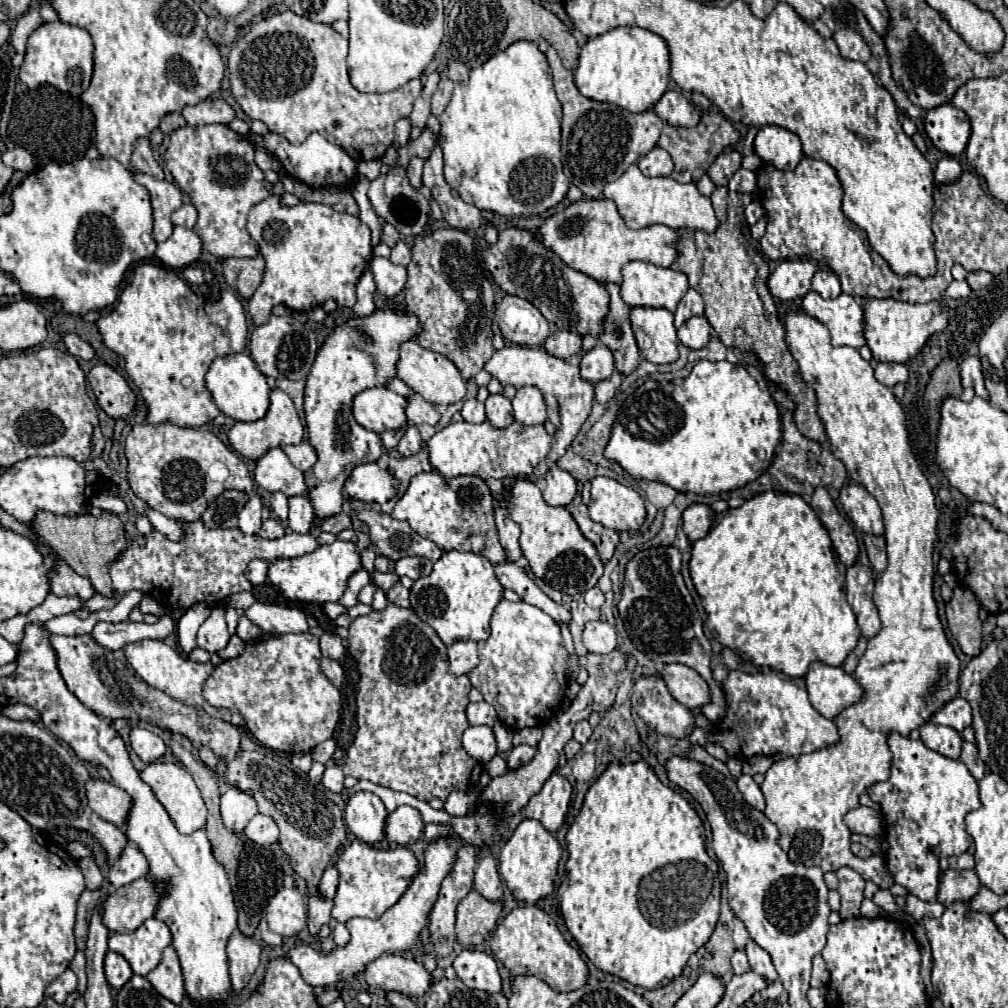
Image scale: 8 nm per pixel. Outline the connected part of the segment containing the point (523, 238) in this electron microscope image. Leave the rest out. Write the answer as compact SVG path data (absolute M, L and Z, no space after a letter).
M519 227L503 229L499 231L497 243L487 243L481 253L485 269L505 293L531 301L543 313L543 317L549 323L555 323L559 329L569 329L579 335L599 335L609 305L609 295L605 287L593 277L565 265L549 247L539 241L535 233Z

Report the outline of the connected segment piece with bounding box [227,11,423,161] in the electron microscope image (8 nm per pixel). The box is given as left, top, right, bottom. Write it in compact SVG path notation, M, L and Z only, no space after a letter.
M283 11L283 13L275 13L275 15L271 15L271 17L265 17L265 19L261 19L261 21L257 21L257 23L253 23L251 25L251 29L249 29L249 33L245 33L233 47L231 47L231 53L229 53L229 81L231 81L231 93L233 93L233 97L235 97L235 101L239 103L239 107L243 109L243 113L247 115L247 117L251 117L251 119L259 119L259 121L263 121L267 127L269 127L269 131L273 131L273 133L279 133L279 135L283 135L289 143L303 143L305 139L307 139L307 135L309 133L313 133L313 131L317 131L317 133L321 133L329 143L333 143L333 145L339 145L339 147L343 147L347 153L349 153L349 157L353 157L355 161L371 161L371 159L381 159L383 155L385 155L385 151L393 145L393 127L395 127L395 121L397 119L401 119L401 117L407 117L409 113L411 113L411 109L413 109L413 101L415 101L415 97L421 93L421 89L423 89L423 85L421 85L421 79L417 77L417 79L411 79L409 83L405 83L401 89L395 89L395 91L389 91L389 93L361 93L361 91L357 91L353 85L351 85L351 81L349 81L349 75L347 75L347 65L345 65L345 57L347 57L347 39L345 37L341 37L331 25L325 25L325 23L315 23L315 21L311 21L311 19L307 19L307 17L299 17L297 13L293 13L293 11Z

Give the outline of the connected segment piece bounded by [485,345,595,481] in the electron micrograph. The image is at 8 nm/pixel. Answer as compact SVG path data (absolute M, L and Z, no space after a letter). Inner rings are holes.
M521 345L503 347L501 351L495 351L493 357L485 363L485 371L489 371L493 377L497 377L503 385L515 385L515 387L535 385L543 393L543 397L547 401L547 419L557 427L557 433L555 433L551 453L545 459L541 459L533 467L533 473L527 477L531 481L543 479L545 473L549 471L549 467L555 465L565 455L567 447L573 443L581 425L589 417L591 403L593 403L593 397L595 397L593 383L581 379L579 365L575 361L553 357L553 355L545 353L543 347L521 347Z

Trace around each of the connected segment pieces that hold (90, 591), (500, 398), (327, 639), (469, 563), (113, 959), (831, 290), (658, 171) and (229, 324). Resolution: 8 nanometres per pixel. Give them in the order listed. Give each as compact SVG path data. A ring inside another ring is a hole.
M61 559L57 561L57 569L51 575L51 591L59 597L81 597L81 601L87 601L97 593L87 577L77 575Z
M489 395L485 401L487 409L487 421L493 423L495 427L507 427L513 423L513 409L511 401L505 395Z
M323 633L321 635L321 653L323 657L329 657L329 659L339 659L343 657L341 653L341 637L337 633Z
M449 551L433 565L431 575L421 577L411 587L411 607L421 621L429 623L445 645L457 639L483 641L489 637L491 615L501 601L503 587L495 577L493 565L475 553Z
M109 951L105 957L105 977L111 987L121 989L133 977L133 971L123 955Z
M817 271L813 277L811 289L815 293L819 293L823 299L835 299L841 295L839 277L833 271Z
M655 147L645 157L639 159L637 167L647 177L659 177L659 175L669 175L673 171L673 161L667 151L663 151L661 147Z
M143 263L135 267L133 281L123 289L117 307L97 319L99 333L109 349L119 353L125 359L125 371L131 381L139 387L147 407L151 425L163 421L177 423L181 427L201 427L213 421L221 411L211 399L209 389L205 387L205 373L209 365L229 353L241 353L247 345L247 319L237 295L229 289L223 289L219 299L205 299L197 295L189 283L185 283L177 273L157 267L153 263Z

